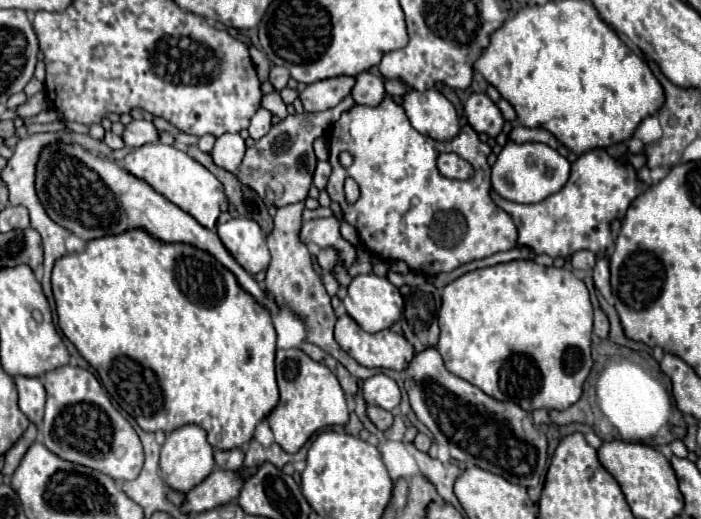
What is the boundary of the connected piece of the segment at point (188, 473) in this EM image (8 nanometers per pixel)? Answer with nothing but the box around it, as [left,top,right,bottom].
[160,424,214,492]

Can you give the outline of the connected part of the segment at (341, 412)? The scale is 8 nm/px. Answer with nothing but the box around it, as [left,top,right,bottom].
[266,350,348,452]

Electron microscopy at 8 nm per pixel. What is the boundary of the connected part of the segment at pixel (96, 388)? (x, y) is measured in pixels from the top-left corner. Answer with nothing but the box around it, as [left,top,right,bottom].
[40,366,144,482]

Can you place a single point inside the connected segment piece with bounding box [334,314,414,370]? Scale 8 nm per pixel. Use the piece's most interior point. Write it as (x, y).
(385, 349)

